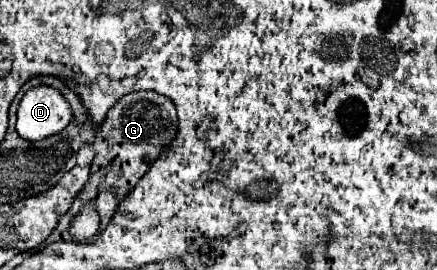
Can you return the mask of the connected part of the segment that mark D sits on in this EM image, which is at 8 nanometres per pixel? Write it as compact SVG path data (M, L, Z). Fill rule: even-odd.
M54 86L30 88L18 106L16 130L26 140L42 140L58 134L72 120L72 108L68 100Z

